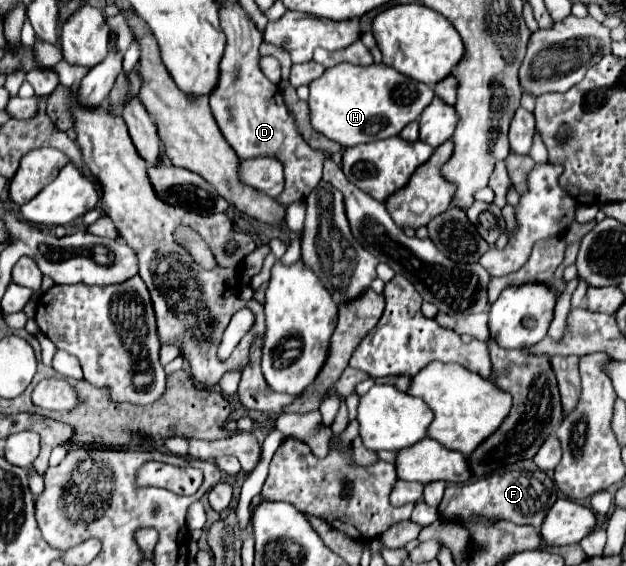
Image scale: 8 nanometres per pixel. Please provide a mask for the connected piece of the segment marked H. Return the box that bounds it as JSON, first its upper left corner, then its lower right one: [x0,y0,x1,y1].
[309,64,435,148]

